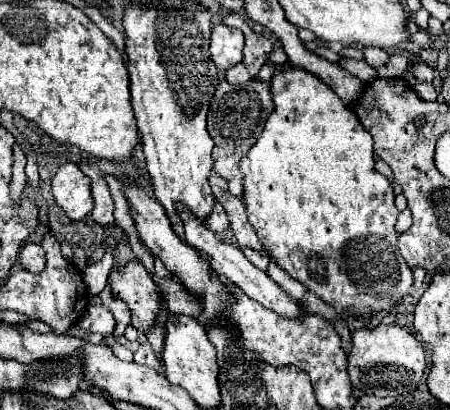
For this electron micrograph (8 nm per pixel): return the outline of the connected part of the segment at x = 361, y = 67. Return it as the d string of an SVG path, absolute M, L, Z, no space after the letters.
M342 58L340 66L350 72L352 76L356 76L362 82L370 82L372 78L376 78L376 72L372 66L368 66L364 60L354 60L354 58Z

